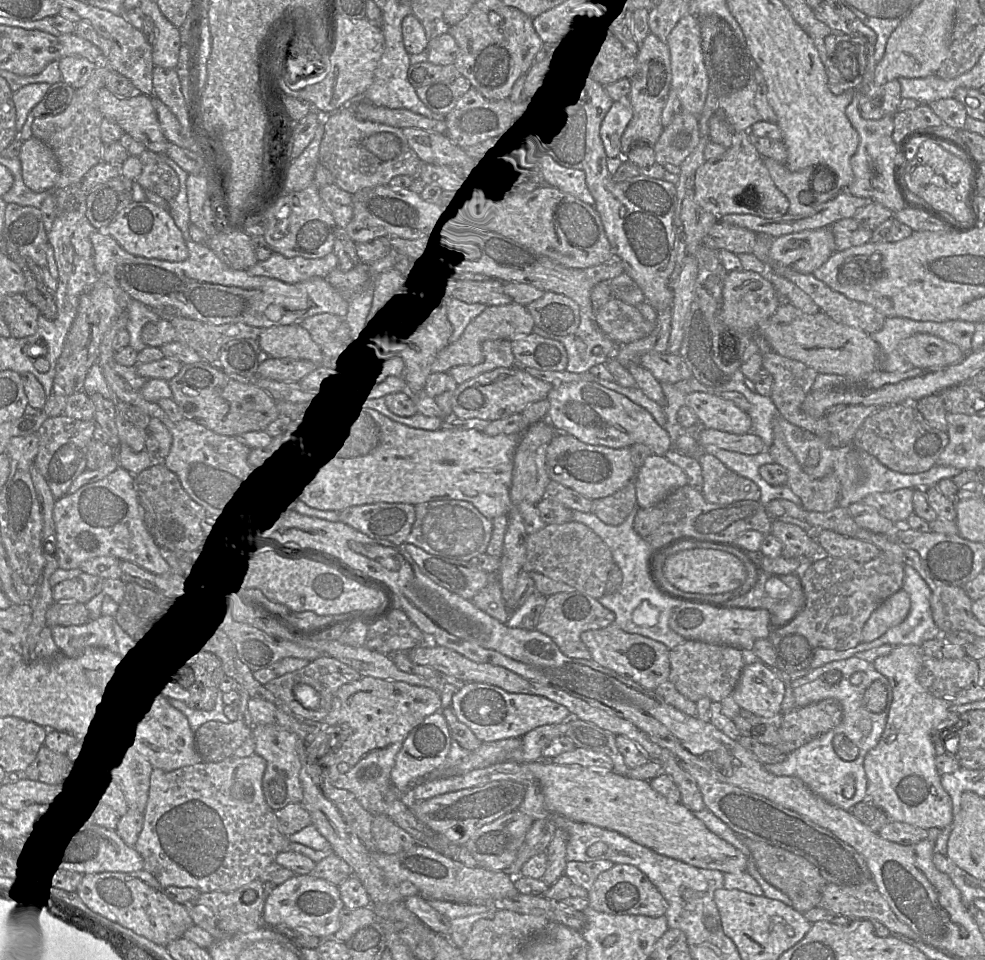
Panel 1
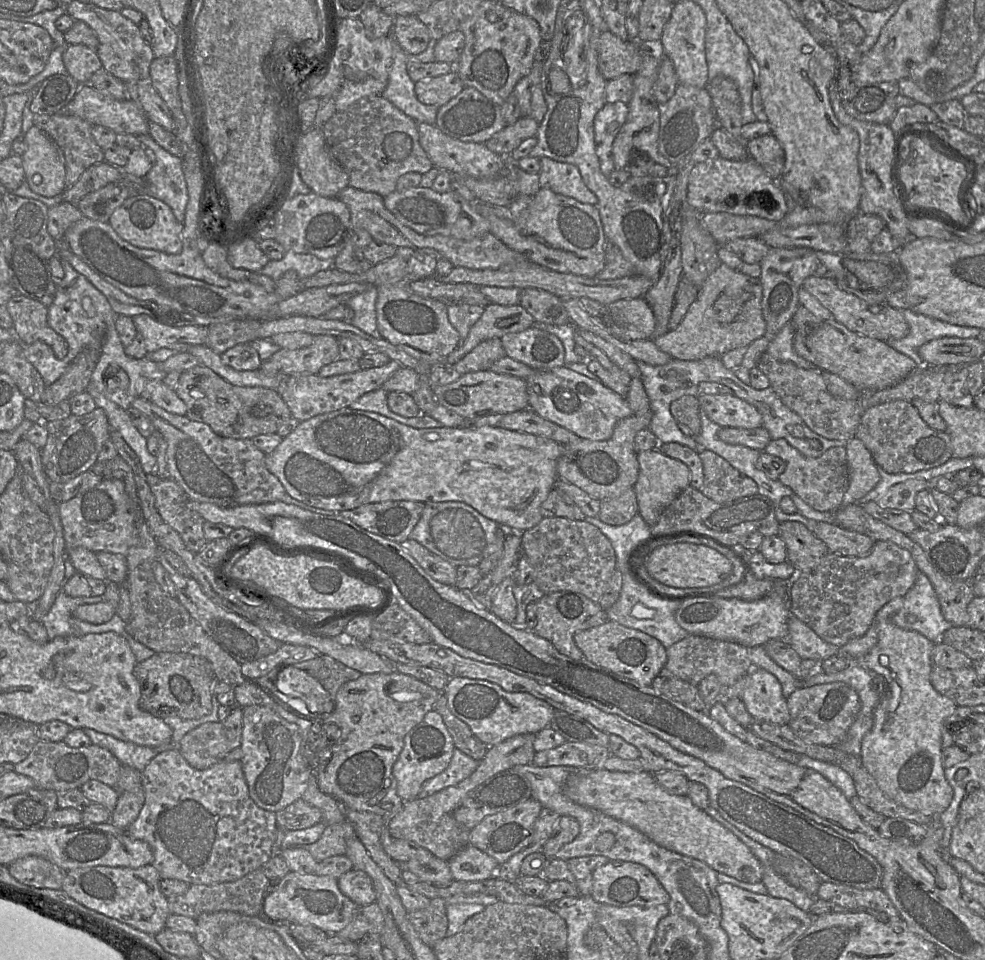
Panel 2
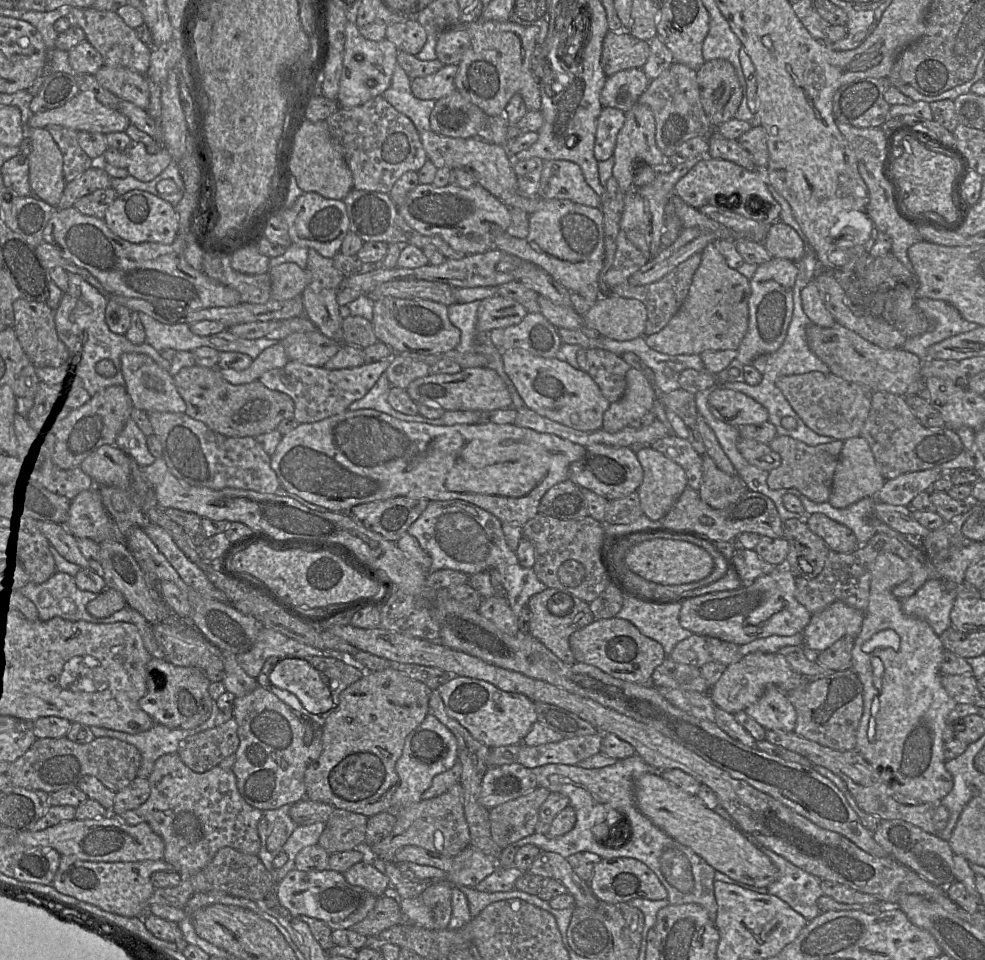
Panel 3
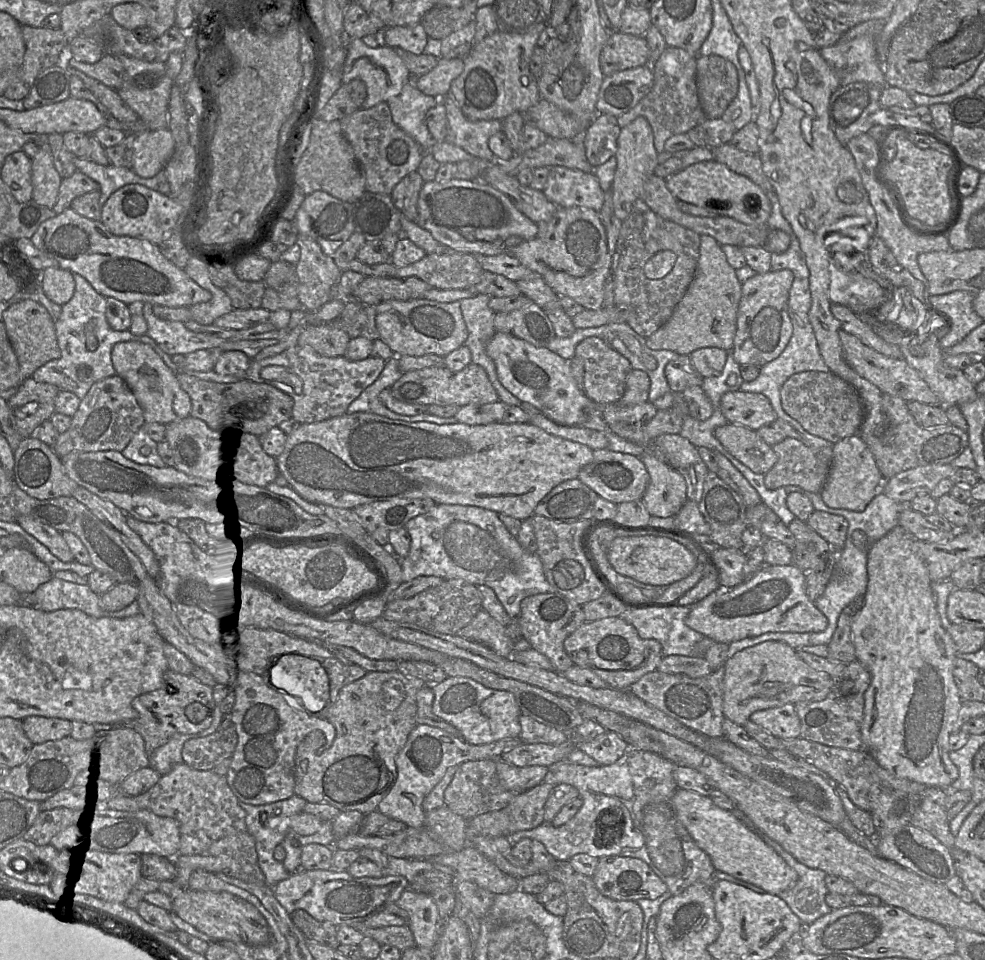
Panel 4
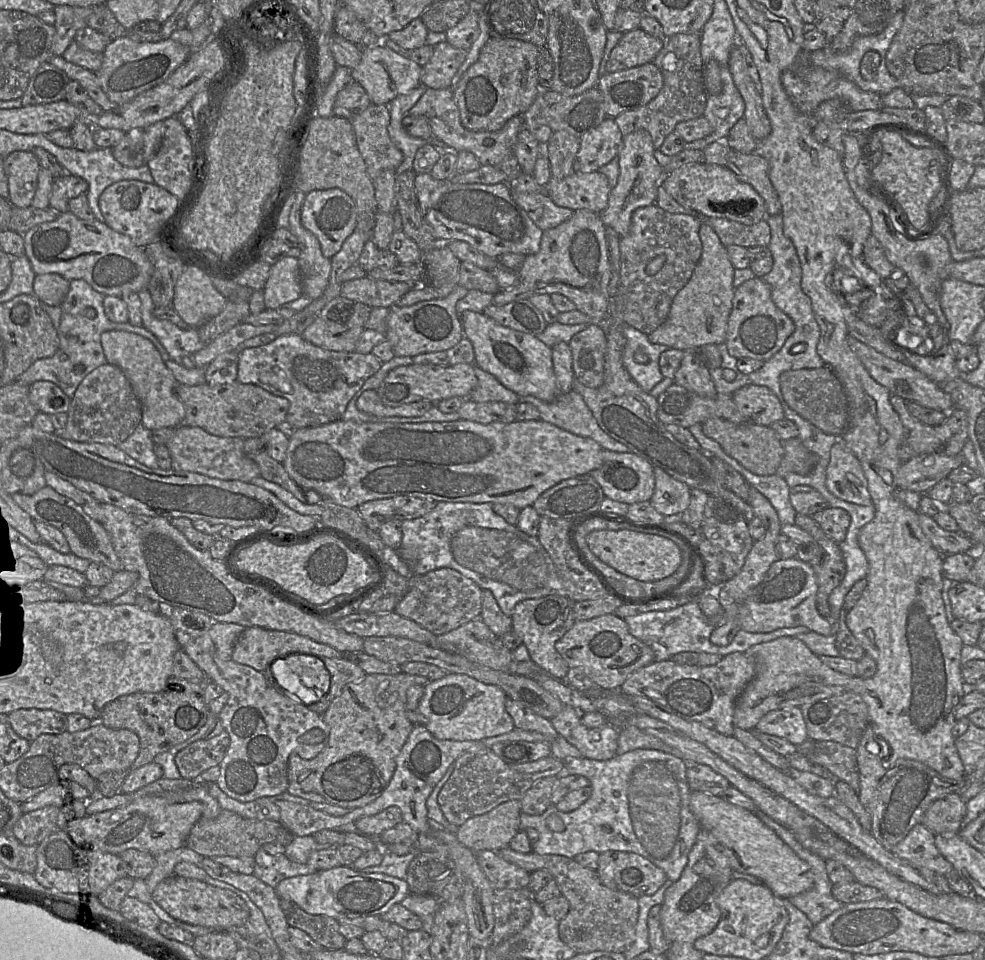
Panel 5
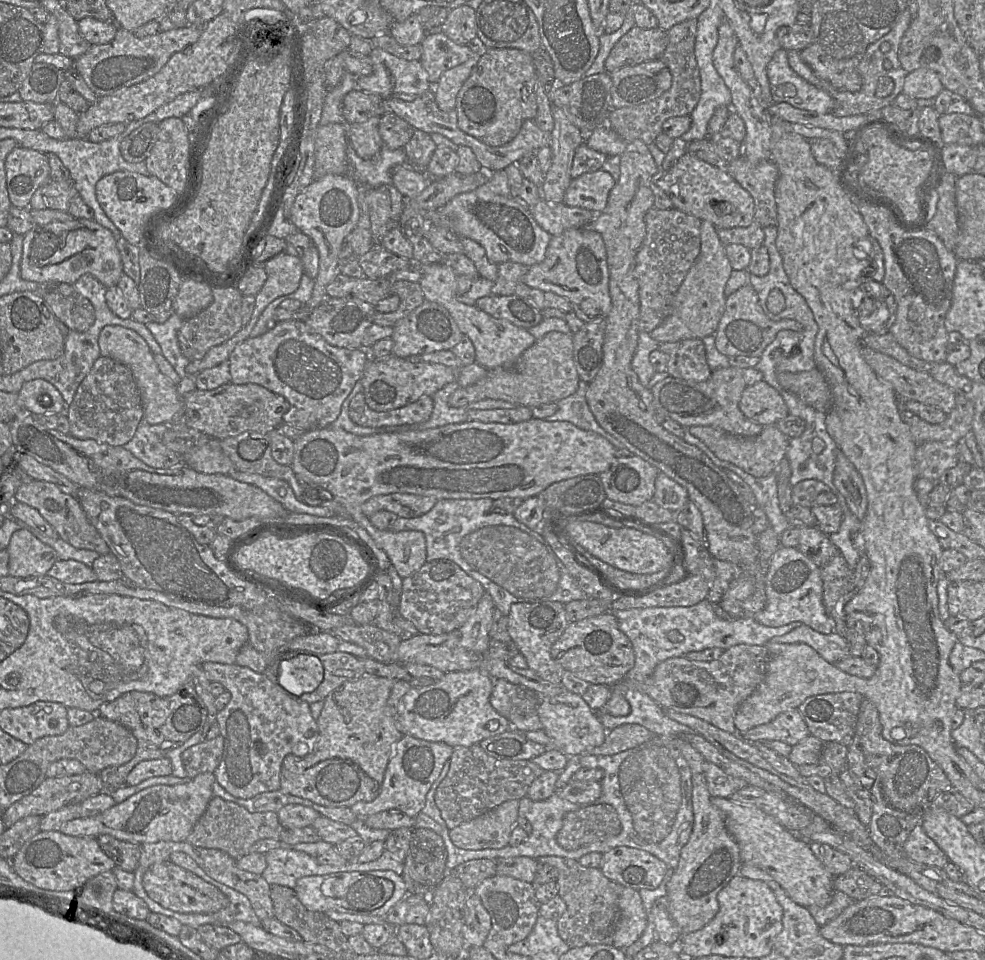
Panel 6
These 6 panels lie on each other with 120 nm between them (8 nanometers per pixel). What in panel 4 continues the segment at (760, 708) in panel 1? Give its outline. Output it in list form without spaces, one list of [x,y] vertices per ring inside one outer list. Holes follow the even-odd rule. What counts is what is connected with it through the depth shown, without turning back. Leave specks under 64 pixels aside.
[[[792,703],[756,711],[751,714],[750,720],[778,739],[800,737],[800,719]]]

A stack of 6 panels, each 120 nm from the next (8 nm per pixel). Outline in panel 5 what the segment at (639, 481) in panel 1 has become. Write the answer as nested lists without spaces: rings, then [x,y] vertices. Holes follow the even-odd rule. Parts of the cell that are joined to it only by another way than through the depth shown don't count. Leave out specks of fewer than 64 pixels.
[[[653,468],[655,487],[650,503],[664,516],[682,514],[689,504],[690,487],[661,468]]]

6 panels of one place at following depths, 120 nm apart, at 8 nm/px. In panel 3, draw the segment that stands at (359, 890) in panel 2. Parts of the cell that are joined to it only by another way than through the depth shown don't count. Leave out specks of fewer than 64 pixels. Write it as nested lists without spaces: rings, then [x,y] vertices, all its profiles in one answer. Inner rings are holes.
[[[370,861],[358,862],[343,874],[350,885],[362,887],[376,897],[391,894],[389,879]]]

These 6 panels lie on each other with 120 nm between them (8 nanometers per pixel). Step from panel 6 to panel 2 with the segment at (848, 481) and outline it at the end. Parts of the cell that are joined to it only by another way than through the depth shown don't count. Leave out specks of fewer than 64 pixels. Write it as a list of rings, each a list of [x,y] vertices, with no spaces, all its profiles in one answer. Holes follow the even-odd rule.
[[[858,438],[845,443],[849,486],[843,496],[842,505],[858,503],[880,481],[878,465],[871,452]]]

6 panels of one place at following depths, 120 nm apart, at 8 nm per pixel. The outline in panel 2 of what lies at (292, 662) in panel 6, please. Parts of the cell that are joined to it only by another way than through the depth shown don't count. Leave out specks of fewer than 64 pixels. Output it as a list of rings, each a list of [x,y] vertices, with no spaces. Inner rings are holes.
[[[294,665],[281,669],[277,688],[291,698],[302,700],[312,713],[332,713],[334,702],[320,682]]]

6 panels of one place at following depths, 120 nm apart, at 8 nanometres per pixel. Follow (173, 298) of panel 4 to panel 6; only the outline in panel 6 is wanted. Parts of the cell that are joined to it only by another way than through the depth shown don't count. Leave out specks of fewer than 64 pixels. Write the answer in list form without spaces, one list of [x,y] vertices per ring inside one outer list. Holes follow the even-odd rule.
[[[74,219],[35,225],[23,236],[20,275],[40,285],[74,284],[82,275],[91,274],[106,288],[117,285],[123,272],[116,239],[110,230],[95,220]]]

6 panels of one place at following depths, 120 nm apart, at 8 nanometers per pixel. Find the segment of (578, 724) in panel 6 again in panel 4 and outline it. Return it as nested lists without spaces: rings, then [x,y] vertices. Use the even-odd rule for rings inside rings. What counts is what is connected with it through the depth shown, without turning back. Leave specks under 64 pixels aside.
[[[605,731],[592,740],[578,743],[577,748],[599,764],[610,765],[623,756],[629,745],[615,732]]]

